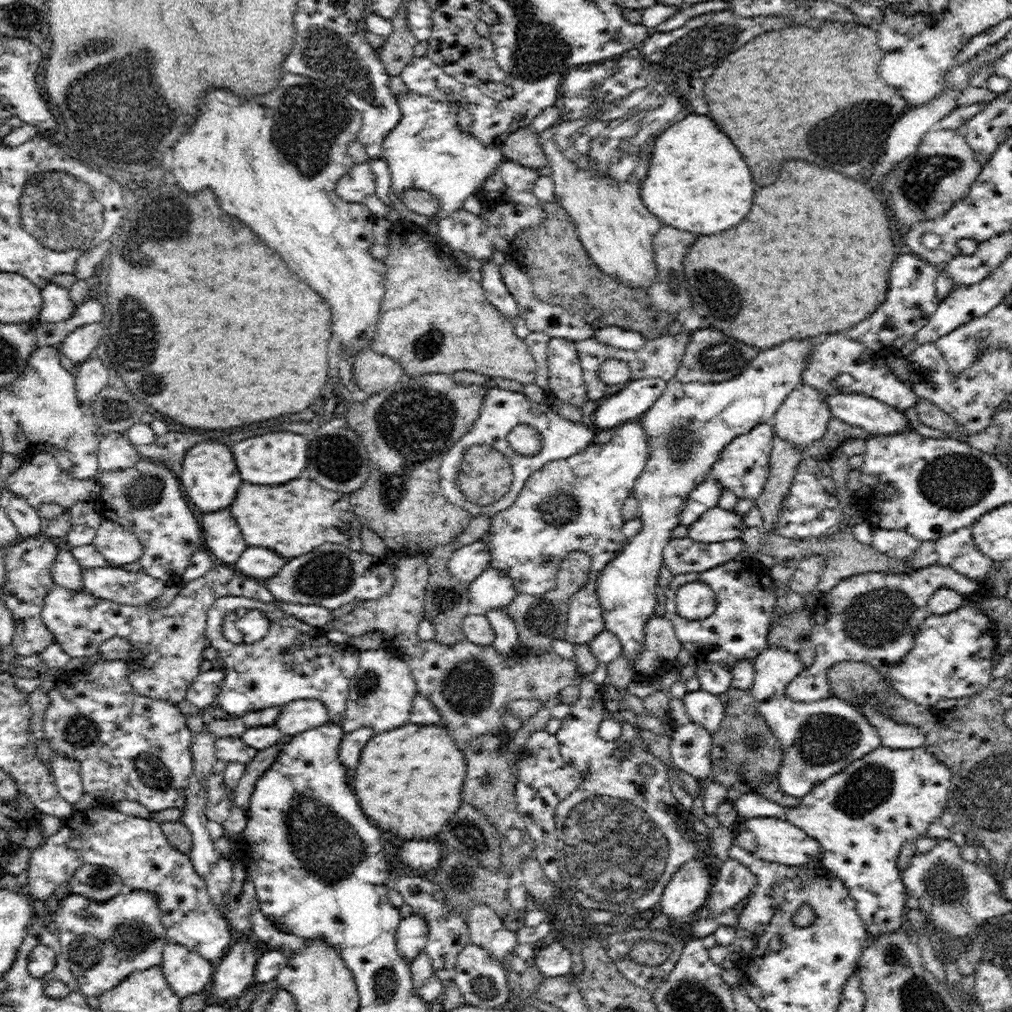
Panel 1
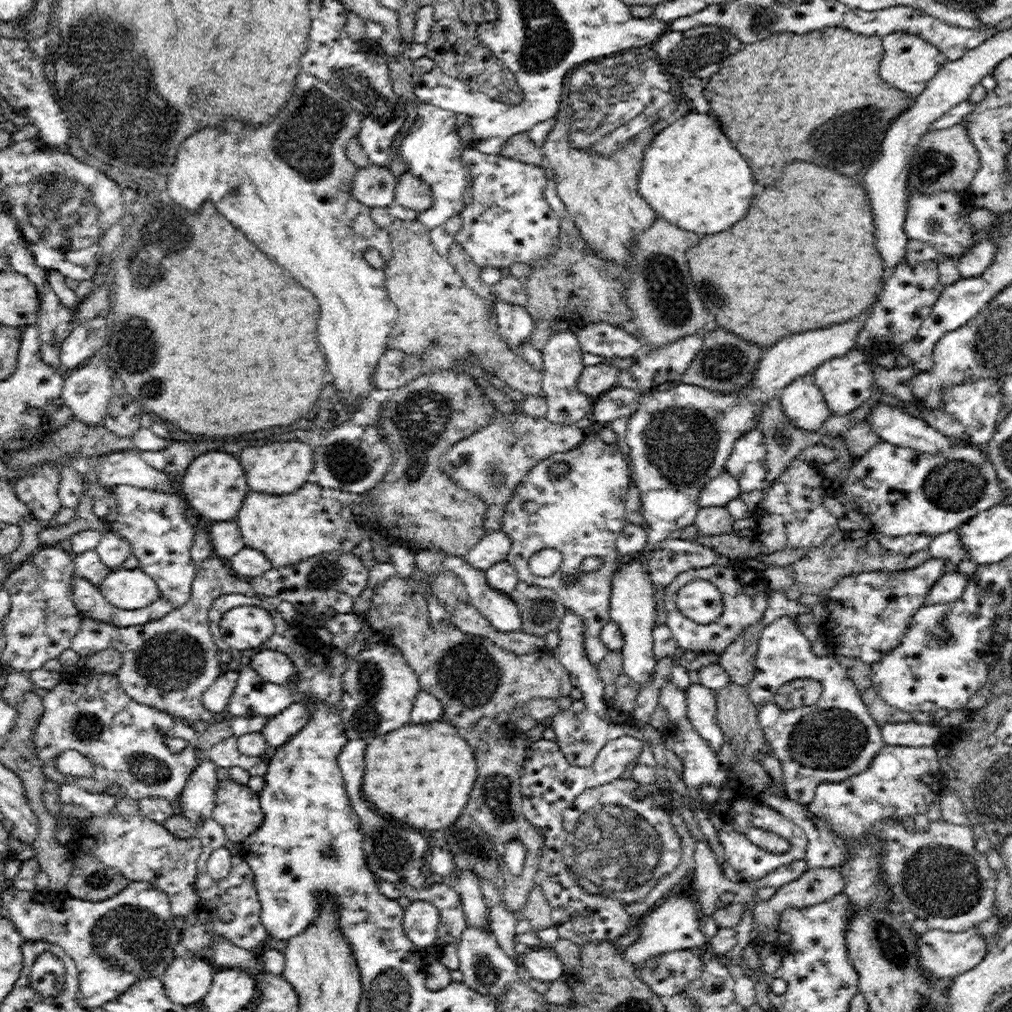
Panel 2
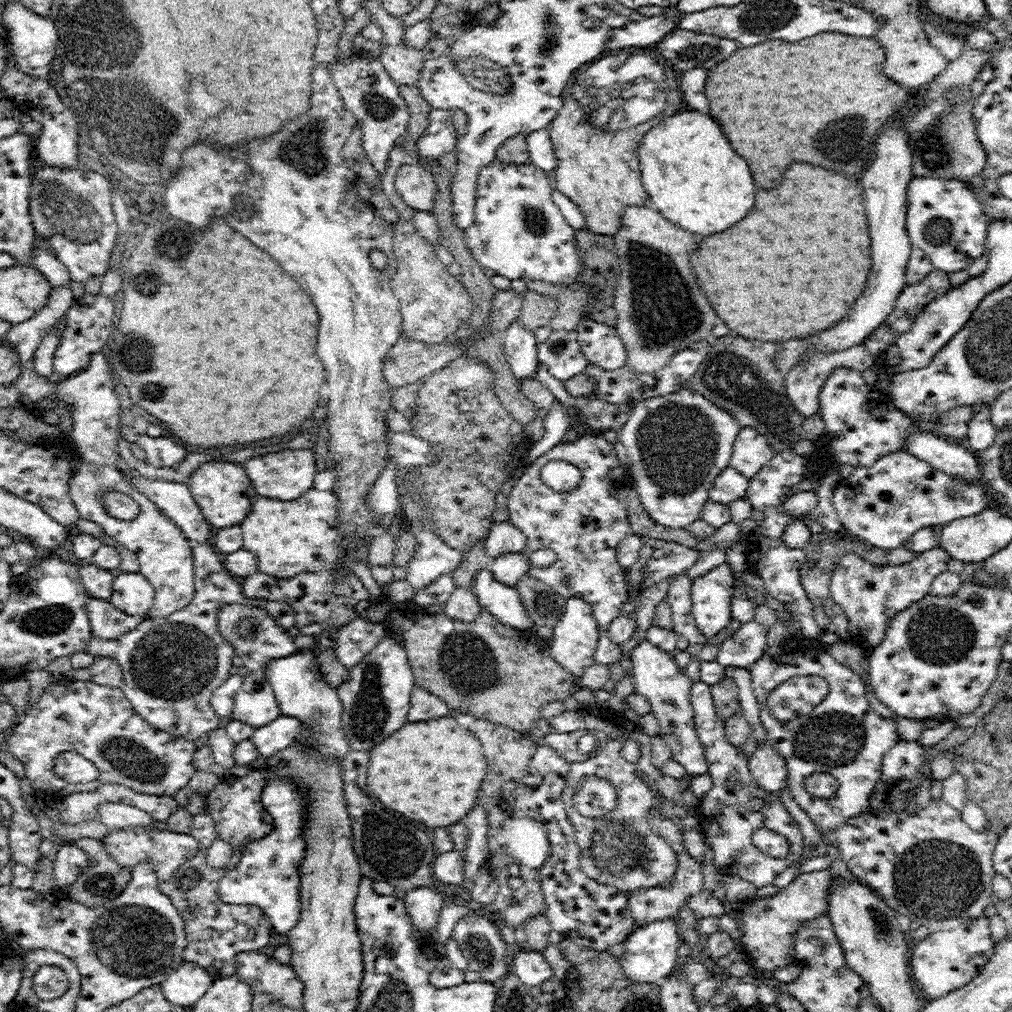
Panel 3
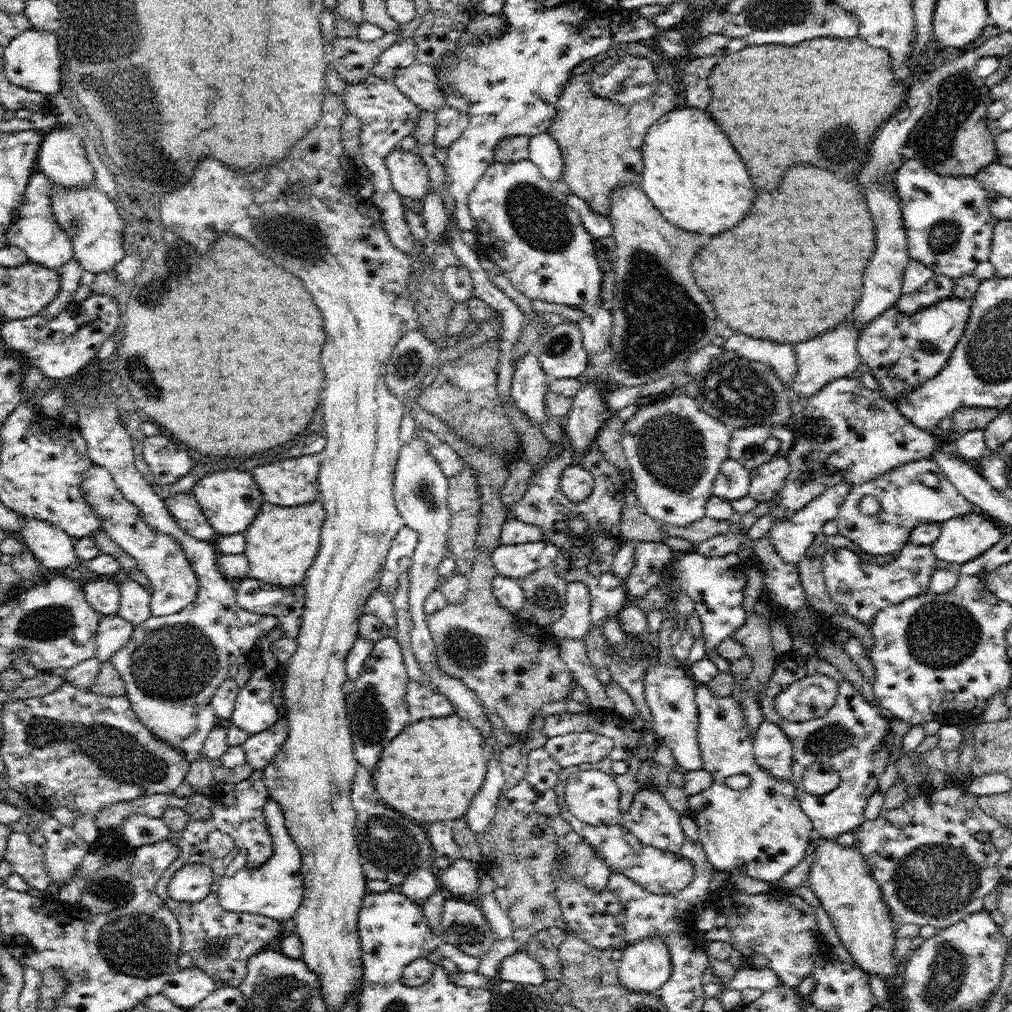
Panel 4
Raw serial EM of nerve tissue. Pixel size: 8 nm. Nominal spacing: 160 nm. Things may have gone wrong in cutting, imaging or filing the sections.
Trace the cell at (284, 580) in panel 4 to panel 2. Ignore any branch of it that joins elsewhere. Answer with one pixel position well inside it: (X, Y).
(290, 528)

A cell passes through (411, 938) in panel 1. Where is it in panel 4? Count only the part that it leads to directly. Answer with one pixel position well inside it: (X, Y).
(424, 882)

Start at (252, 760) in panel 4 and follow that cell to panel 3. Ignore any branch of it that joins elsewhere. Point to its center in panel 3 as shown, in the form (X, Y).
(278, 735)

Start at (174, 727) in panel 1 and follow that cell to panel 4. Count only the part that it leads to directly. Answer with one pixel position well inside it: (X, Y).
(82, 751)

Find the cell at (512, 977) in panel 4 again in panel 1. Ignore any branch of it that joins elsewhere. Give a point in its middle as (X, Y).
(555, 960)

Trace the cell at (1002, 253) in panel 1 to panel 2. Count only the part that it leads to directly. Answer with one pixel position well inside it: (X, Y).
(974, 263)

